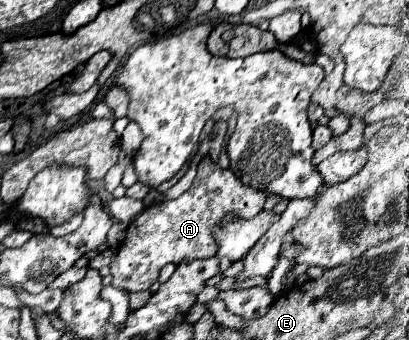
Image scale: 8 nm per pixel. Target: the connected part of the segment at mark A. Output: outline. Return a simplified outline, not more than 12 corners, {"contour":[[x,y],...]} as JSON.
{"contour":[[209,157],[189,191],[147,207],[113,259],[113,287],[209,259],[213,229],[261,213],[265,193]]}

